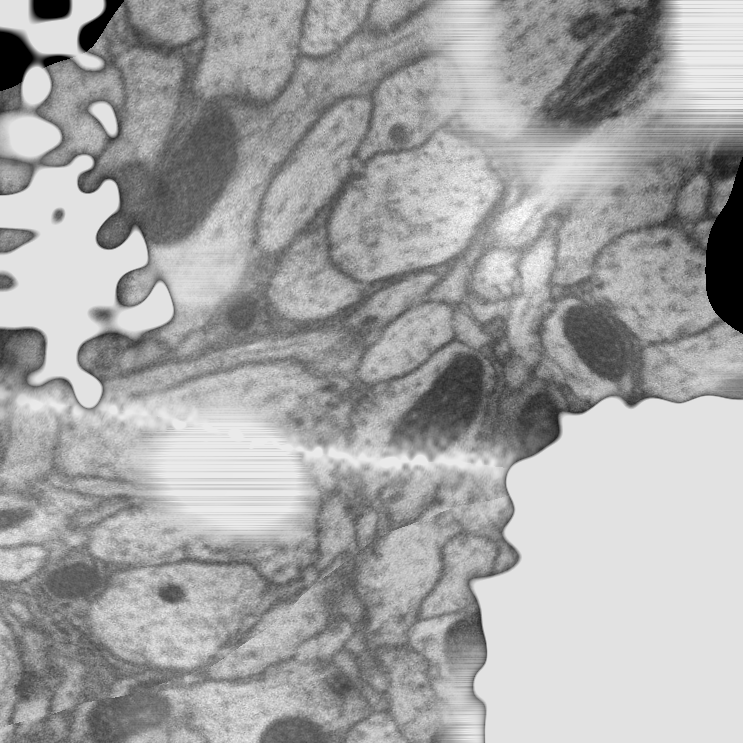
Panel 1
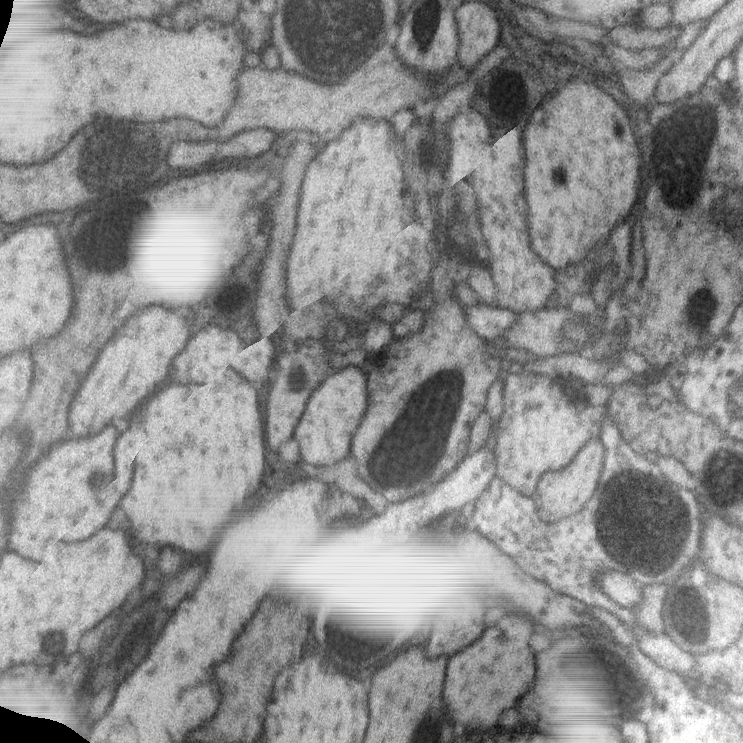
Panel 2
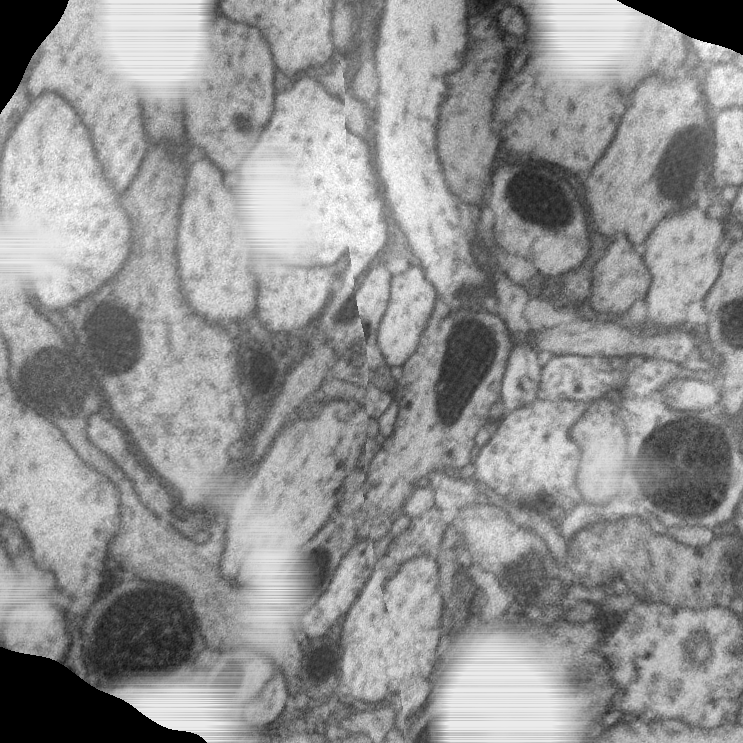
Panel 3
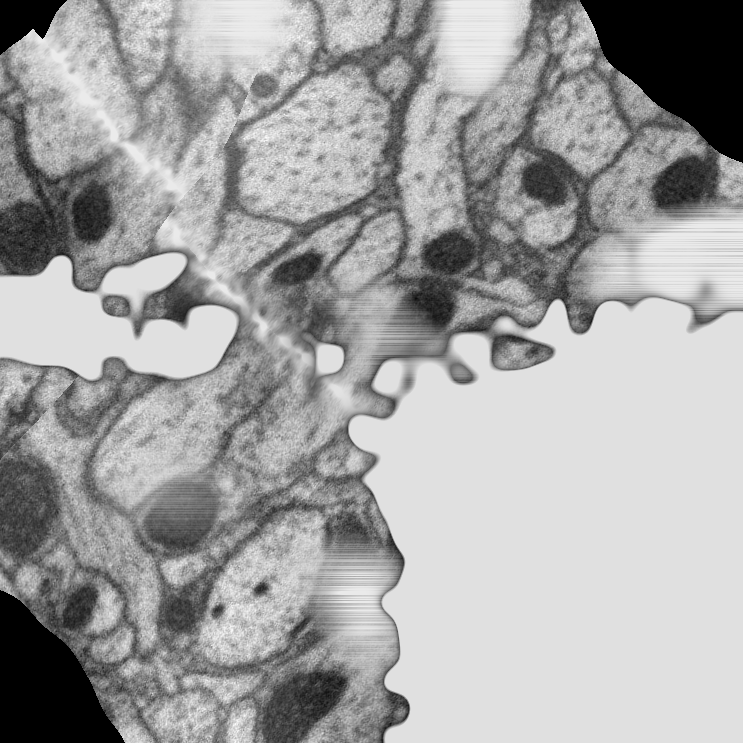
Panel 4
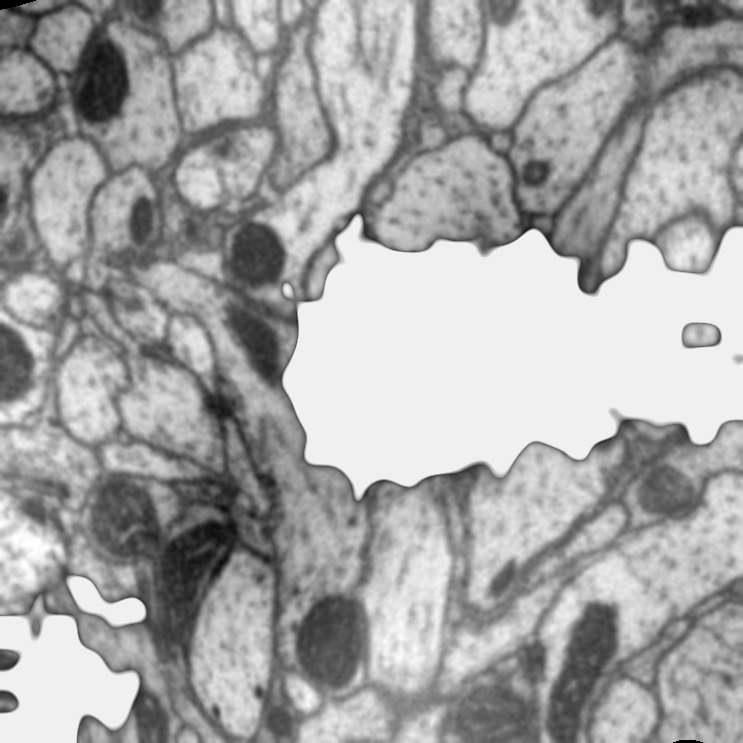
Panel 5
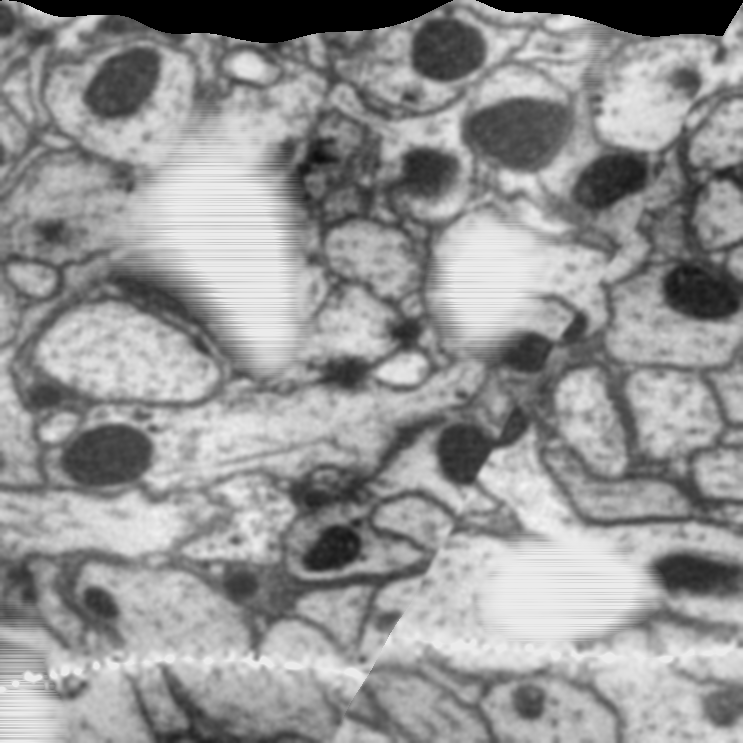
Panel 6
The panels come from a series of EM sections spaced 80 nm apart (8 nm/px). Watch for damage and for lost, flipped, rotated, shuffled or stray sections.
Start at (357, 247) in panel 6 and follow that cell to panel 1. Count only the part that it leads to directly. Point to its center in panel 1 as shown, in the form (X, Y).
(467, 563)

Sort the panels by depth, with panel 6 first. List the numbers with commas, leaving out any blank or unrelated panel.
6, 5, 4, 3, 2, 1

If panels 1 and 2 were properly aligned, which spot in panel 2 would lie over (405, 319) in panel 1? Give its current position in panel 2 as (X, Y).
(309, 418)

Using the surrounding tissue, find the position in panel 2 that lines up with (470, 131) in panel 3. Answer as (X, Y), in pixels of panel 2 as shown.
(273, 646)

